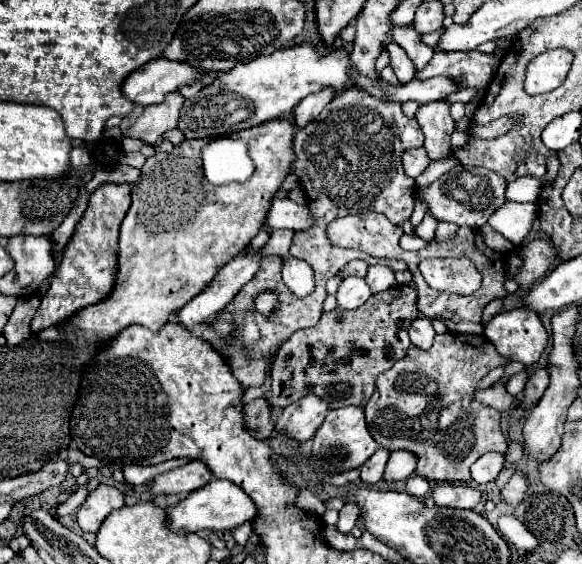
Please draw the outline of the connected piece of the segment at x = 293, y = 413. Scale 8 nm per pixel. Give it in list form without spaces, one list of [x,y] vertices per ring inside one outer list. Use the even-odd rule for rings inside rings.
[[[307,394],[295,404],[289,404],[281,410],[277,418],[279,434],[293,438],[297,442],[307,442],[315,436],[317,428],[325,420],[327,404],[315,394]]]

